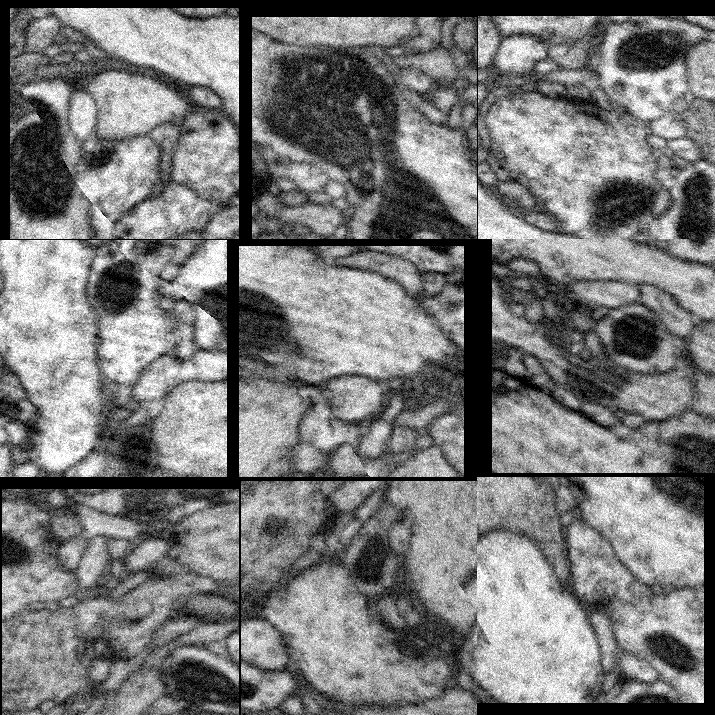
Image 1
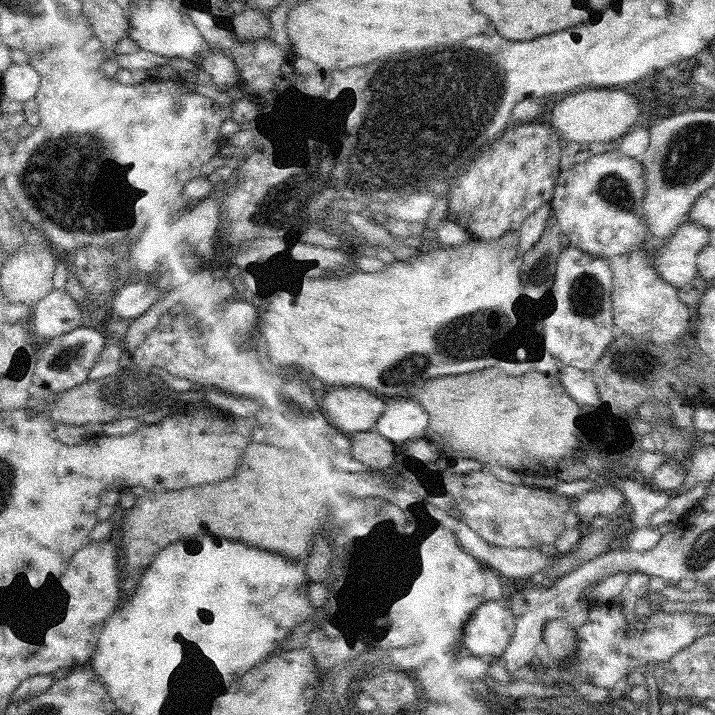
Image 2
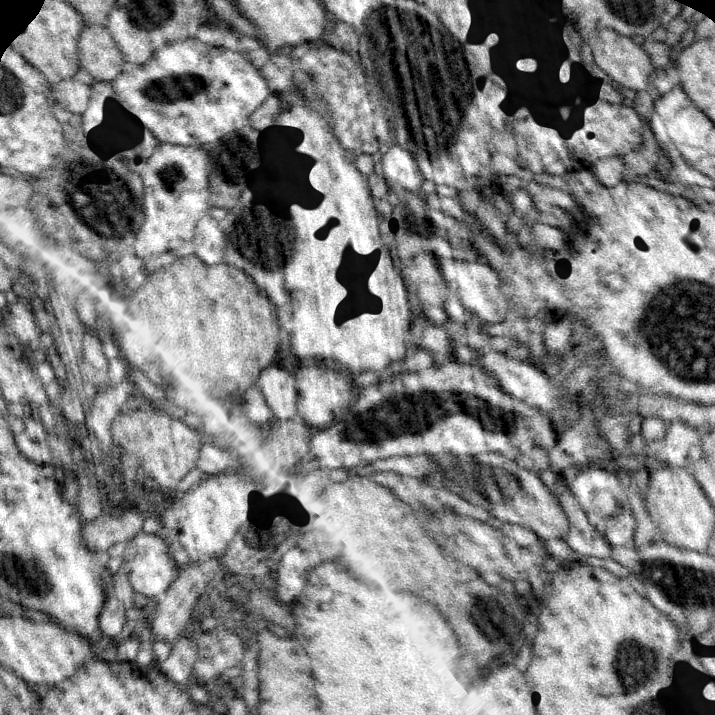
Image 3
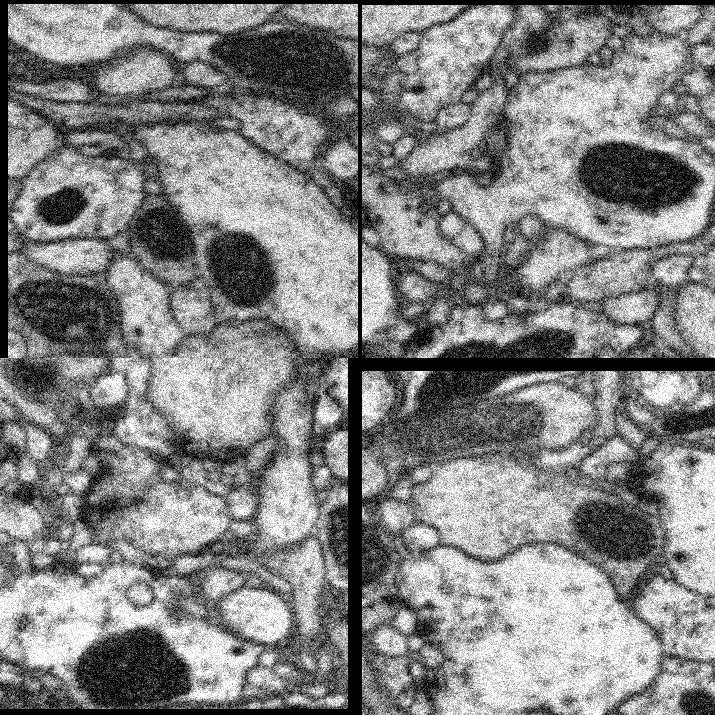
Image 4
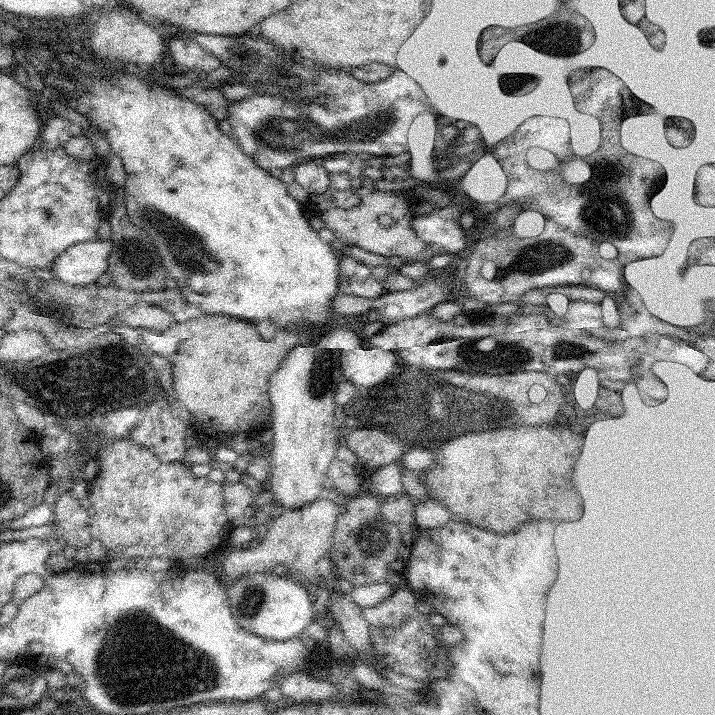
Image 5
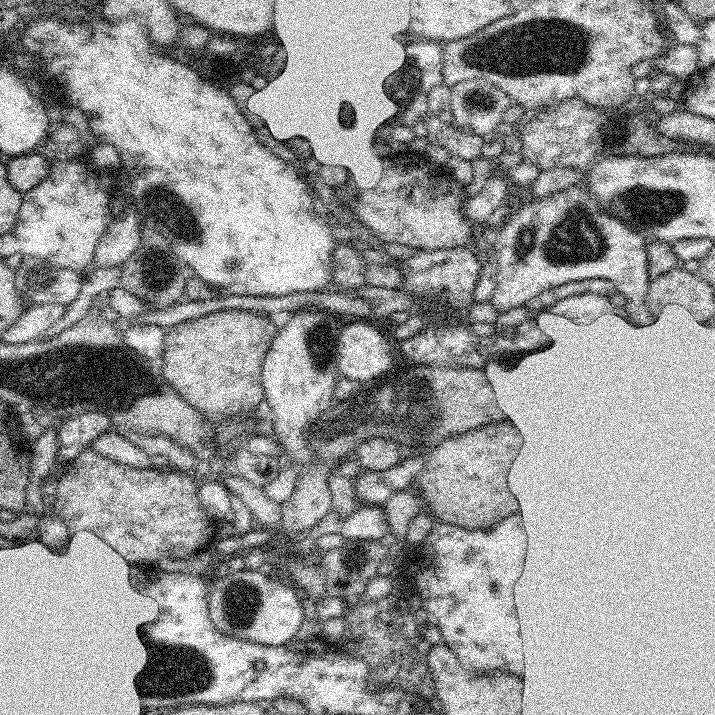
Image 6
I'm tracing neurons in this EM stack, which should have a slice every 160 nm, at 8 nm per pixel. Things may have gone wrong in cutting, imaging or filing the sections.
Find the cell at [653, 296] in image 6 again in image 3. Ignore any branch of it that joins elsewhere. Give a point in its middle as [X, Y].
[681, 515]

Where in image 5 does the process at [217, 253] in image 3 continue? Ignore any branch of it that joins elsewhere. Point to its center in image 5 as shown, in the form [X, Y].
[145, 316]

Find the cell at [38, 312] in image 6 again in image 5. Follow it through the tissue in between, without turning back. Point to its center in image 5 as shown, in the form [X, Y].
[20, 347]

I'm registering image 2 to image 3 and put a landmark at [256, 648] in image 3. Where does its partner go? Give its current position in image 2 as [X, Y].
[334, 654]

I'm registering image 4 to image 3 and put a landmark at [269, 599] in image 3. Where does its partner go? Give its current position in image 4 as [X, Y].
[402, 633]

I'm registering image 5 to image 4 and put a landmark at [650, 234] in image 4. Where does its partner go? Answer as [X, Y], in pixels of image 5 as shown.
[637, 248]

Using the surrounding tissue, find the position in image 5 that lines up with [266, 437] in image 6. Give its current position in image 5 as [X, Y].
[272, 430]

